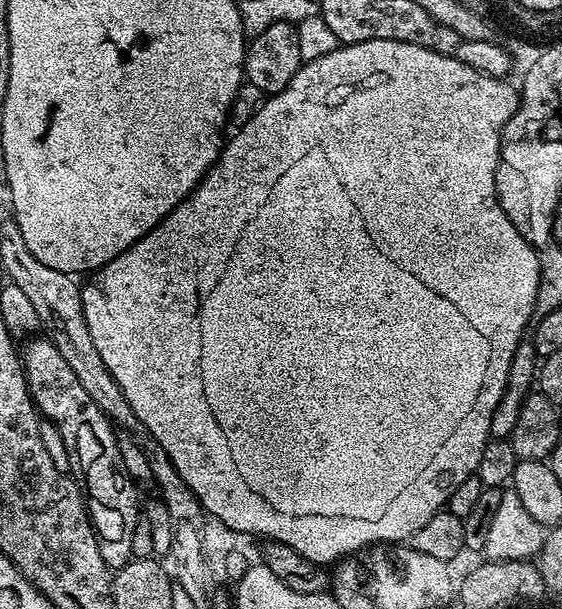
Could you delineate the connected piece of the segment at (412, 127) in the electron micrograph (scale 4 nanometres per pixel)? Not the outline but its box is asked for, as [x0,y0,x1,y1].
[81,40,541,564]

